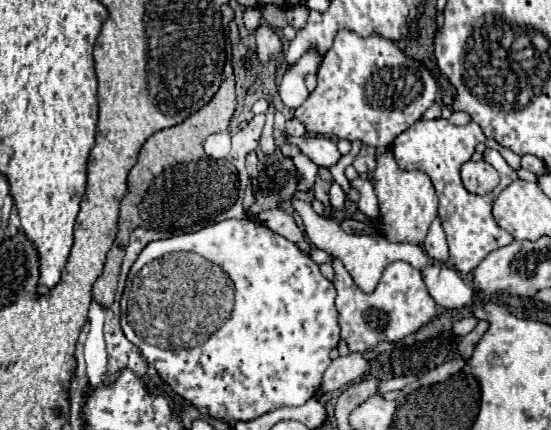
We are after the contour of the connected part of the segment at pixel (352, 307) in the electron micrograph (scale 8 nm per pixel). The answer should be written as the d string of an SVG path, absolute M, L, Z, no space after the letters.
M332 257L334 267L334 287L338 291L336 295L336 309L338 309L338 323L340 323L340 337L346 341L350 351L364 351L380 341L398 341L422 325L426 325L438 311L438 305L432 301L430 293L426 291L422 273L408 265L406 261L394 261L388 265L382 273L382 279L378 281L376 289L372 293L364 293L342 261L338 257Z

